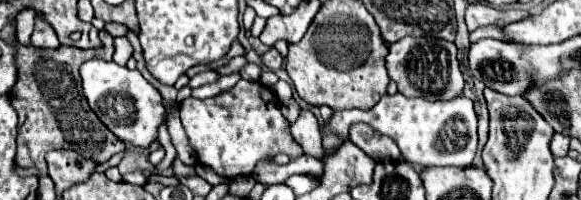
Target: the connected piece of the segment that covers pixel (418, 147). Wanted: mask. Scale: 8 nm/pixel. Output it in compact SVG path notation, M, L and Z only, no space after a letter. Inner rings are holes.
M401 92L383 94L381 100L369 110L341 110L333 112L331 120L321 124L321 134L337 134L343 142L349 140L349 130L355 124L367 124L373 130L387 134L401 150L403 160L419 166L469 166L475 158L477 148L477 116L473 102L467 96L457 96L453 100L425 100L425 98L407 98Z

